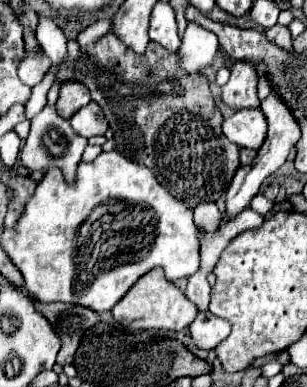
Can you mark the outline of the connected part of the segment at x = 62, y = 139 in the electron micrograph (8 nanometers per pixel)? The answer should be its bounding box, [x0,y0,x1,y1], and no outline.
[22,106,88,180]

